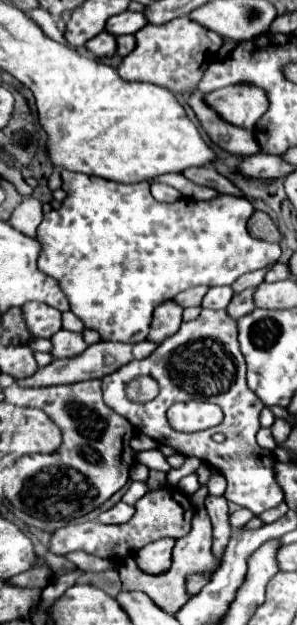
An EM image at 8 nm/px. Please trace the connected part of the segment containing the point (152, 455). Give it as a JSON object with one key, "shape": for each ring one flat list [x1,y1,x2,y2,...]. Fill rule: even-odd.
{"shape":[[159,449,138,452,135,459,137,463,141,463,149,469,163,471,164,473,167,473,171,469,166,461,166,457]]}

